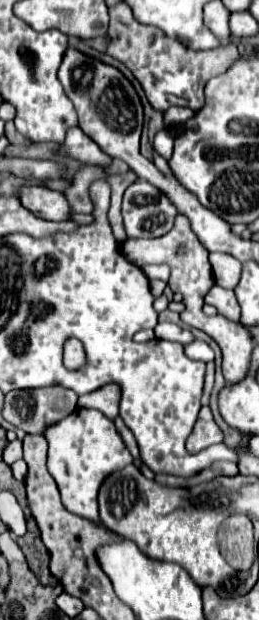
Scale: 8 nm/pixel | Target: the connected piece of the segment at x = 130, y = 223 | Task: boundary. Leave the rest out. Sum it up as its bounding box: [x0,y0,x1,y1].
[122,181,176,239]

